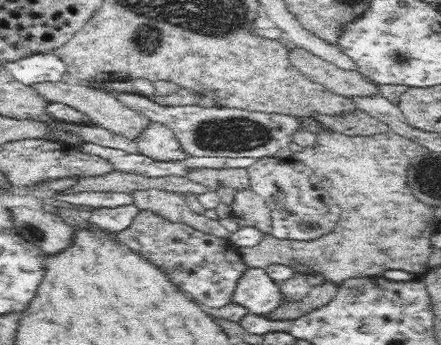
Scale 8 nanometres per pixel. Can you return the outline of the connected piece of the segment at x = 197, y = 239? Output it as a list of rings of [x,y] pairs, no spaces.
[[[153,211],[136,212],[130,226],[118,233],[121,242],[146,255],[165,270],[190,299],[211,312],[232,302],[238,281],[251,269],[239,253],[238,246],[228,238],[197,231],[185,223],[174,223]]]

